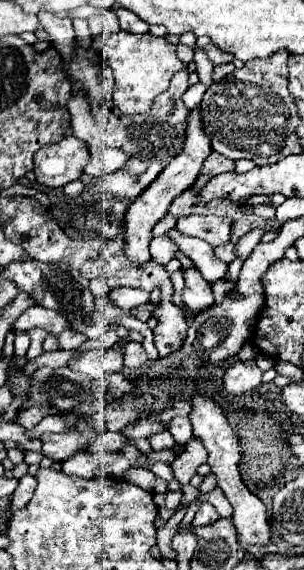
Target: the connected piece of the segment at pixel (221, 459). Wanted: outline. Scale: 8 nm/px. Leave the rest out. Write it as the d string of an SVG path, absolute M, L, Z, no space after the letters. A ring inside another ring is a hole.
M194 395L190 399L192 403L192 413L190 413L190 421L194 427L194 435L200 437L204 441L204 447L208 451L208 465L212 467L212 473L218 477L218 487L224 491L224 495L228 497L230 505L234 507L232 519L234 525L238 529L238 537L240 537L240 545L268 545L270 543L270 527L266 521L266 507L264 503L244 485L240 471L238 471L238 461L240 461L240 447L238 447L238 437L232 431L232 427L228 425L226 417L222 415L222 409L216 407L212 401Z

